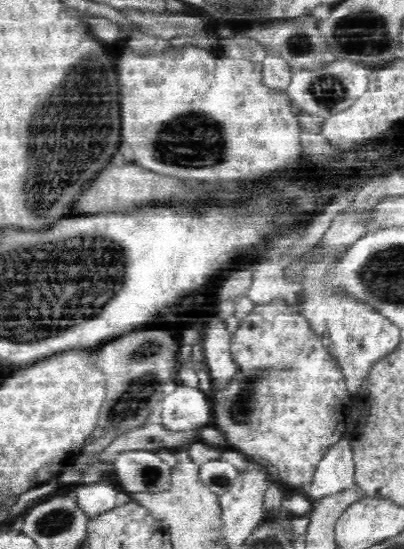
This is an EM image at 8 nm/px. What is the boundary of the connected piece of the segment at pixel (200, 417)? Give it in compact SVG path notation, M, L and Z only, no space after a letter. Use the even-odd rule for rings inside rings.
M180 384L168 389L161 399L161 403L161 424L170 431L189 431L193 433L194 427L203 427L210 421L210 414L213 411L213 402L204 396L199 389L188 387L186 384Z

